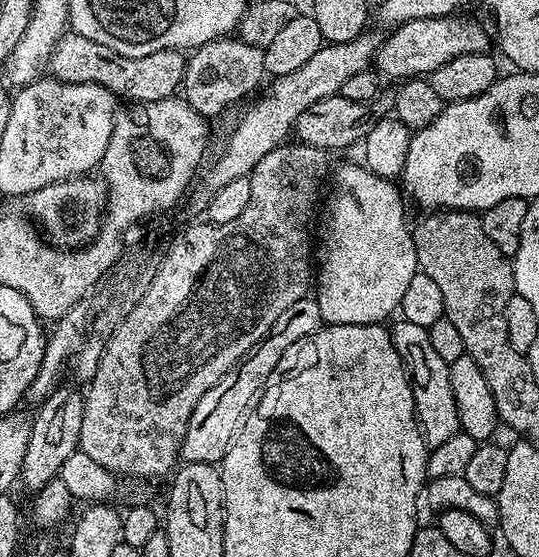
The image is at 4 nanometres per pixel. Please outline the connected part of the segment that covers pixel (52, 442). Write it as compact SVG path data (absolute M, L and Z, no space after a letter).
M55 388L54 392L37 406L38 414L30 421L30 434L28 435L28 451L24 451L24 463L20 474L21 484L26 484L30 491L42 489L61 474L64 459L68 455L79 452L78 440L80 439L80 423L84 419L84 397L81 392L74 389Z

